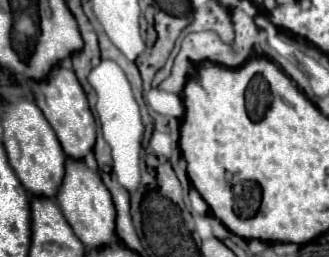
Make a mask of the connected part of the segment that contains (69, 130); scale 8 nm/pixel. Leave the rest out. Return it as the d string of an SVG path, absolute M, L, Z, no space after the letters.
M60 64L46 82L32 82L30 84L36 106L42 110L42 114L46 116L46 120L50 122L52 130L56 132L62 150L68 158L86 158L94 146L96 146L96 122L94 116L90 112L86 94L80 86L80 82L76 80L74 70L70 70L70 66Z

